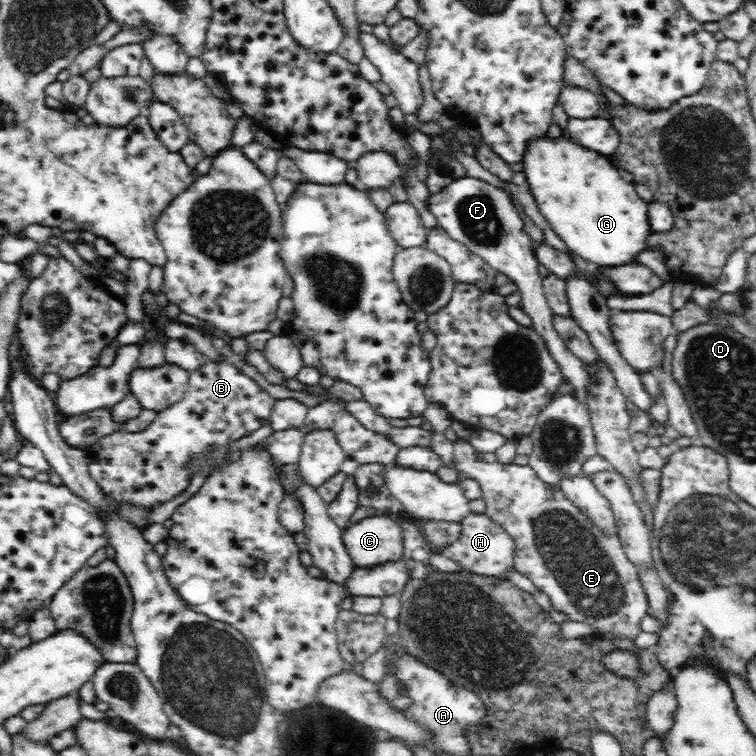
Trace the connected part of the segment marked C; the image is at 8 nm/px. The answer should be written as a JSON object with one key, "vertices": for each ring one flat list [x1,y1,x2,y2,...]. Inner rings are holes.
{"vertices":[[366,517,344,529,343,540,355,567,374,567,403,560,403,525,392,518]]}

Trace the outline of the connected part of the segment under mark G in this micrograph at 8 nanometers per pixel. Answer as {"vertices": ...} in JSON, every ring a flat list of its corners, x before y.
{"vertices":[[546,131,540,136,530,136,524,142,520,164,528,191,534,197,540,214,572,252,580,254,591,264,611,265,633,261,631,256,643,249,641,246,645,236,651,230,646,216,646,203,636,193,634,184,622,179,618,165,611,157,578,144,566,133,550,136]]}

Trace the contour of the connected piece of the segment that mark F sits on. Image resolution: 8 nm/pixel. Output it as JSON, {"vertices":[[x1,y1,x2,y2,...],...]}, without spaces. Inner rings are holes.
{"vertices":[[472,176,451,180,438,192,428,193,424,205,435,216,437,226,444,228,454,239,464,241,488,264,512,277,518,283,521,308,531,317,532,328,544,340,551,357,556,361,563,380,580,392,589,383,589,373,585,365,566,345,554,327,554,311,548,303,538,273,538,262,531,249,532,239,522,230,523,221,506,192]]}

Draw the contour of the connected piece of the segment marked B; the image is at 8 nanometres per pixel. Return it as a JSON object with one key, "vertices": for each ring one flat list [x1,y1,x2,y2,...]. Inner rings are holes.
{"vertices":[[207,362,189,374,189,386,183,399,172,404,168,410,157,413,155,419,144,430,125,431,122,428,100,435,86,449,90,476,102,492,112,493,116,499,144,505,162,504,188,486,190,476,181,466,192,451,199,451,214,441,228,443,251,434,268,422,274,401,274,397,233,365,226,362]]}

